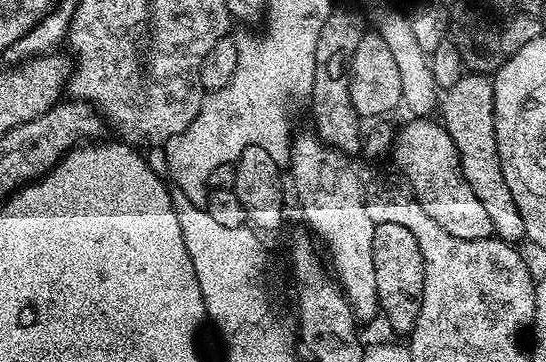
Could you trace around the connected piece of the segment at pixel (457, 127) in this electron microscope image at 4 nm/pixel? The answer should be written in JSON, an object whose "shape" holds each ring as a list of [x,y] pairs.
{"shape":[[[485,73],[462,74],[461,79],[455,81],[449,91],[444,92],[439,103],[440,115],[440,122],[447,129],[451,141],[455,141],[463,177],[467,177],[471,193],[479,197],[487,217],[491,217],[494,236],[505,240],[506,243],[520,244],[525,239],[523,217],[519,217],[515,197],[511,197],[511,189],[507,189],[507,181],[503,181],[503,169],[495,141],[492,78]]]}

